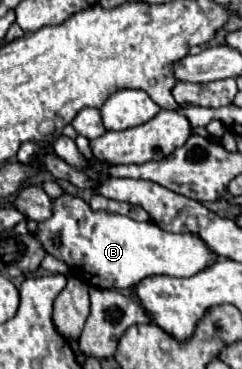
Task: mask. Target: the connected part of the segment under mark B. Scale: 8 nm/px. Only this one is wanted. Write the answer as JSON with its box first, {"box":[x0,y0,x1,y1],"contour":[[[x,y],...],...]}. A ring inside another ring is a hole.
{"box":[33,192,217,290],"contour":[[[63,192],[51,202],[53,214],[47,220],[37,222],[37,232],[33,236],[47,254],[67,262],[71,274],[87,286],[125,290],[143,280],[143,276],[153,274],[187,278],[201,272],[217,258],[203,240],[195,240],[195,236],[163,232],[151,222],[137,222],[123,214],[93,210],[85,200],[69,192]],[[55,234],[61,234],[61,248],[55,248],[51,242],[55,240]]]}

